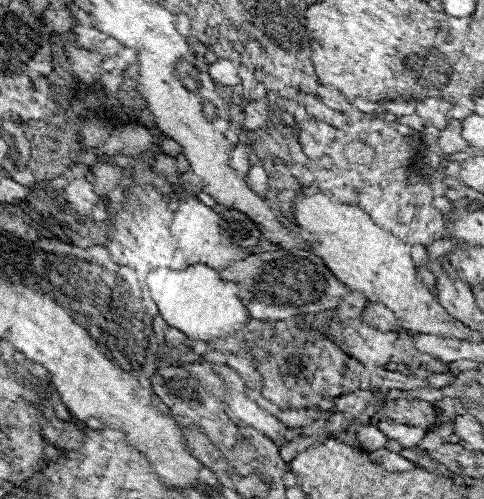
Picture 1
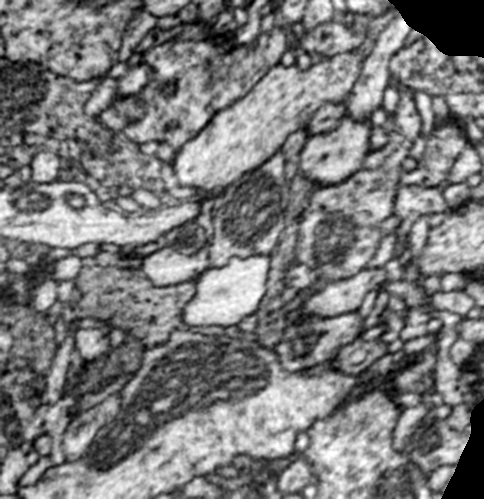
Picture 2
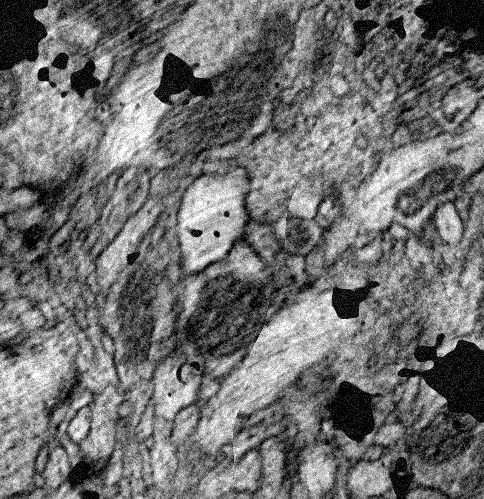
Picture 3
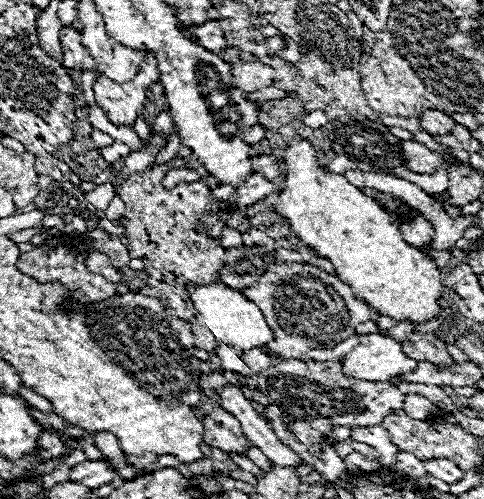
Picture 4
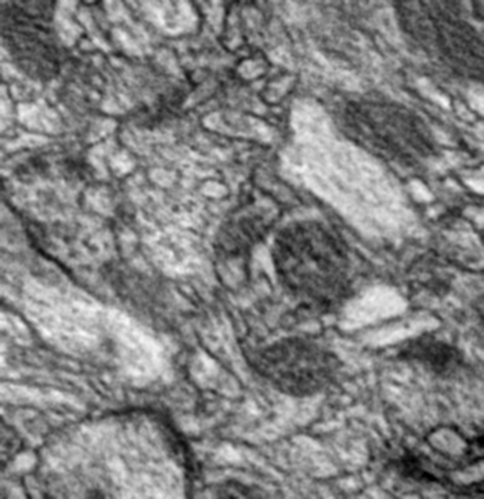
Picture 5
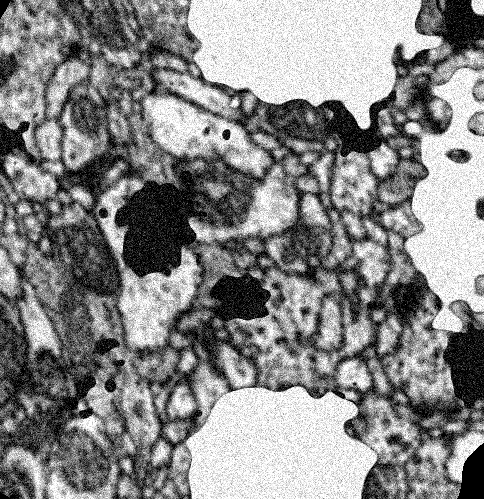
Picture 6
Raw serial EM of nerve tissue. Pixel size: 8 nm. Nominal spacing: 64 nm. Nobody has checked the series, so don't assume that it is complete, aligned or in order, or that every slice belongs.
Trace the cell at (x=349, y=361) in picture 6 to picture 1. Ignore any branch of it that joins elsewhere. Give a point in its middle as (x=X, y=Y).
(x=80, y=195)

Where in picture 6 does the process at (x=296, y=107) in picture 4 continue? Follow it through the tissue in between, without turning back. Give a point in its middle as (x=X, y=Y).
(x=158, y=366)

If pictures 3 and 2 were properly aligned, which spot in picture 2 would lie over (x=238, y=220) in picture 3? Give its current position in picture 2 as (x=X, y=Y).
(x=205, y=284)

